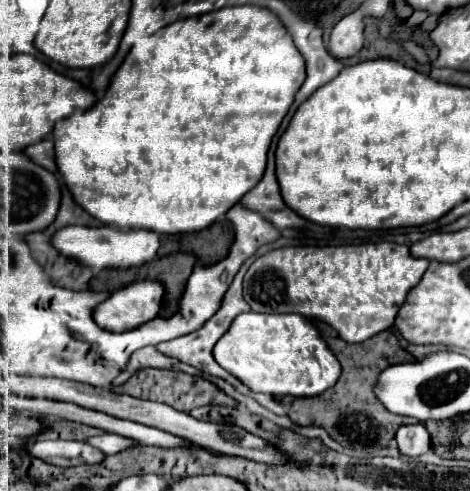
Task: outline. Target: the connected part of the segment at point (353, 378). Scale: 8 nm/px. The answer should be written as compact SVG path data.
M314 321L314 325L322 331L324 341L328 343L328 347L336 353L338 361L342 363L342 375L338 383L324 393L316 397L294 399L288 417L296 425L318 425L326 429L334 441L338 441L340 445L356 453L372 453L376 449L386 447L400 425L410 425L416 421L412 417L400 417L400 415L390 413L374 395L374 385L378 379L378 373L384 367L402 363L402 361L414 361L414 357L400 347L392 331L382 331L364 343L350 345L350 343L344 343L338 335L334 335L334 329L328 327L326 323Z

